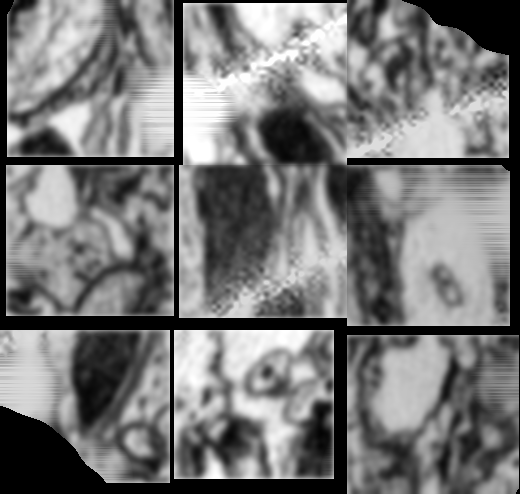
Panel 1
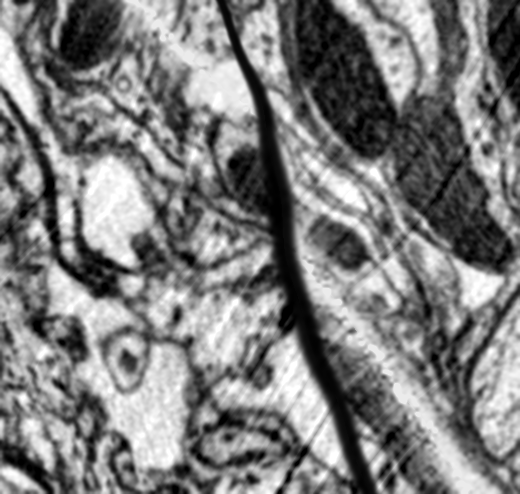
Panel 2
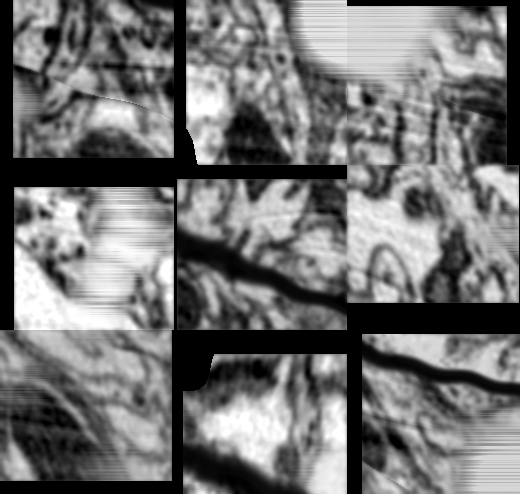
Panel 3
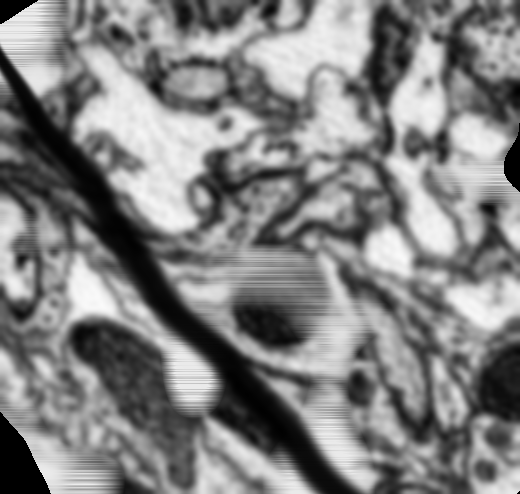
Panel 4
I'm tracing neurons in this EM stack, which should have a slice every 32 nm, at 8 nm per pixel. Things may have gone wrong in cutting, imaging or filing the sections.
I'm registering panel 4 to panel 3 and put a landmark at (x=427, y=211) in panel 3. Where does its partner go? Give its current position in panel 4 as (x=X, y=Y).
(x=354, y=13)

